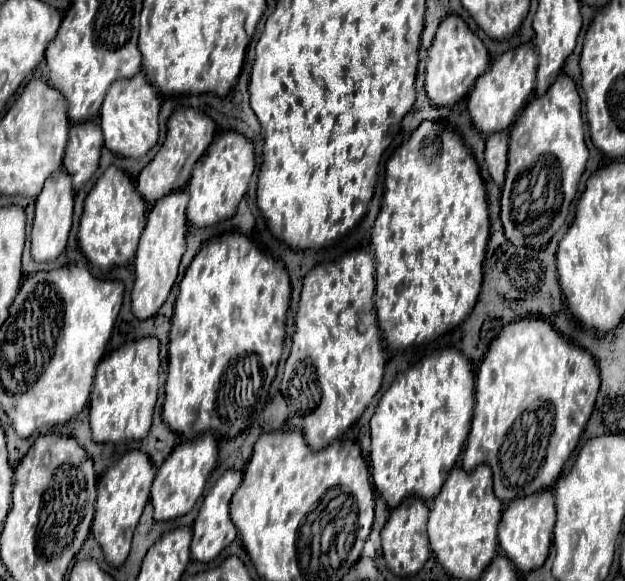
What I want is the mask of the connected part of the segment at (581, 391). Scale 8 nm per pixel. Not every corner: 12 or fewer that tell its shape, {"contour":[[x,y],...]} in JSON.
{"contour":[[518,319],[476,371],[462,467],[502,501],[550,489],[594,409],[598,365]]}

